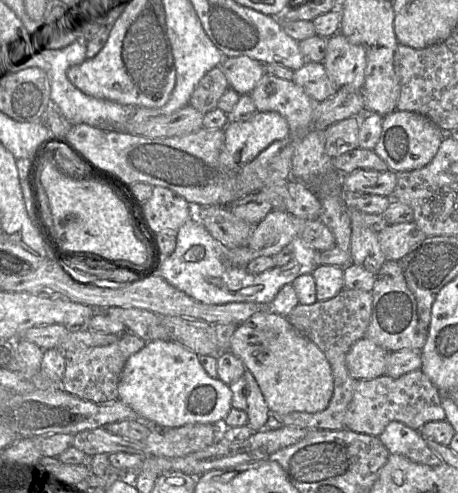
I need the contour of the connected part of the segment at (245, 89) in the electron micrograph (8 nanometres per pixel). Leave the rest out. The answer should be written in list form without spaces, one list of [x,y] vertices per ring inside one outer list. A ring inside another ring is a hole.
[[[247,56],[225,58],[218,67],[239,95],[249,95],[265,74],[264,65]]]

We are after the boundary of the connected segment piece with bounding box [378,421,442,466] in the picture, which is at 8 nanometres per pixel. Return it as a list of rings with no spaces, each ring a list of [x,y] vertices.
[[[390,422],[378,437],[390,454],[402,455],[413,462],[430,466],[442,463],[418,430],[401,422]]]

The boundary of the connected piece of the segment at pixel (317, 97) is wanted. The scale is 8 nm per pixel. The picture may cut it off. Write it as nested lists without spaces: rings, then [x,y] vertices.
[[[307,62],[303,67],[294,71],[292,81],[315,102],[324,101],[338,91],[323,63]]]

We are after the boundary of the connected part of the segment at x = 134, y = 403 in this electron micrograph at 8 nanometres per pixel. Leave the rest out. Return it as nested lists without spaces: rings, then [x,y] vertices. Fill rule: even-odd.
[[[170,340],[147,342],[140,351],[128,358],[118,383],[118,399],[131,407],[140,419],[163,428],[178,428],[196,423],[223,426],[224,419],[232,408],[230,387],[219,378],[211,378],[196,353]]]

